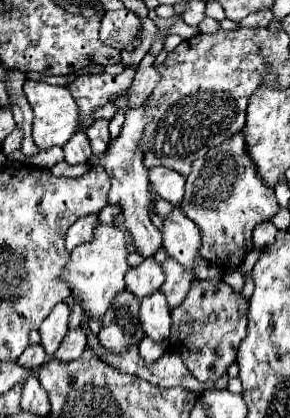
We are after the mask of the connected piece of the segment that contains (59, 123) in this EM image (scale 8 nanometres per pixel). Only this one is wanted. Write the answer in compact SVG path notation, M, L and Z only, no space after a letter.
M27 80L23 84L23 92L35 112L33 120L33 142L37 144L39 150L47 150L53 146L63 146L77 130L79 124L79 114L77 114L77 104L71 98L71 92L65 86L51 86L45 82L35 82Z

